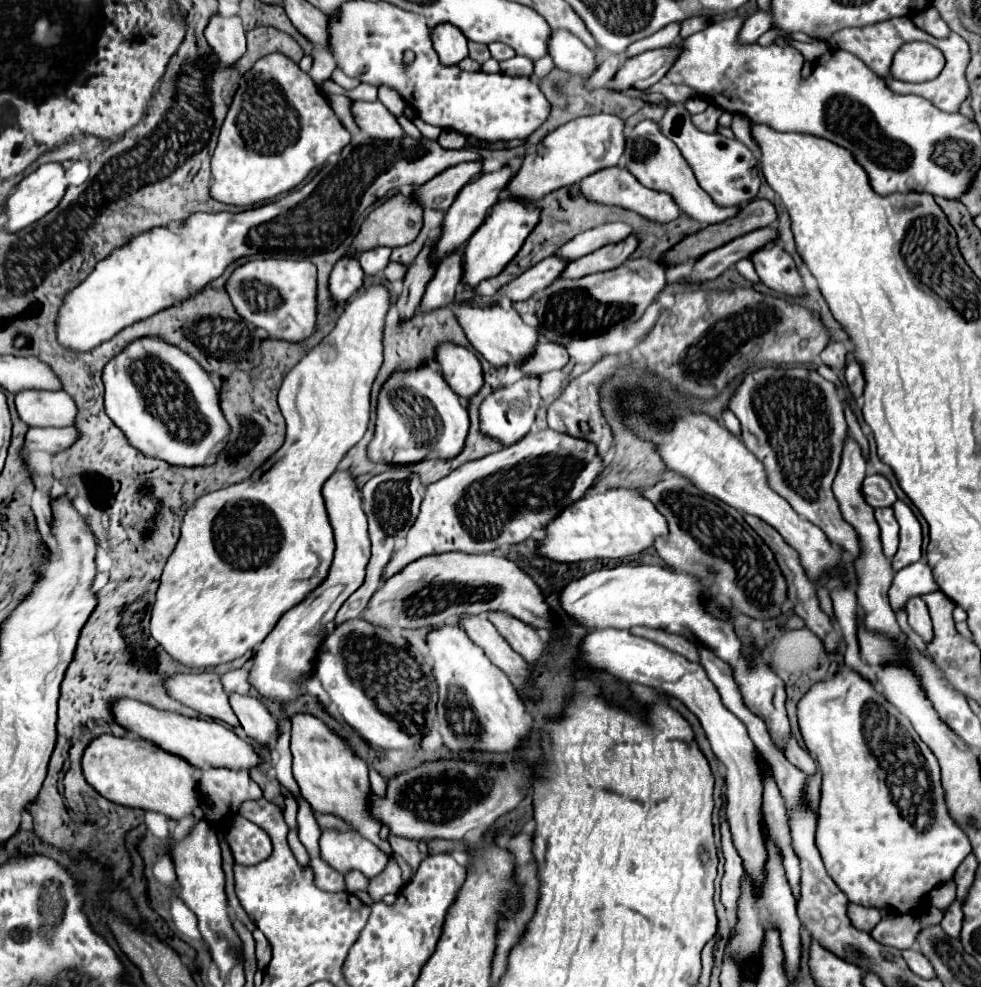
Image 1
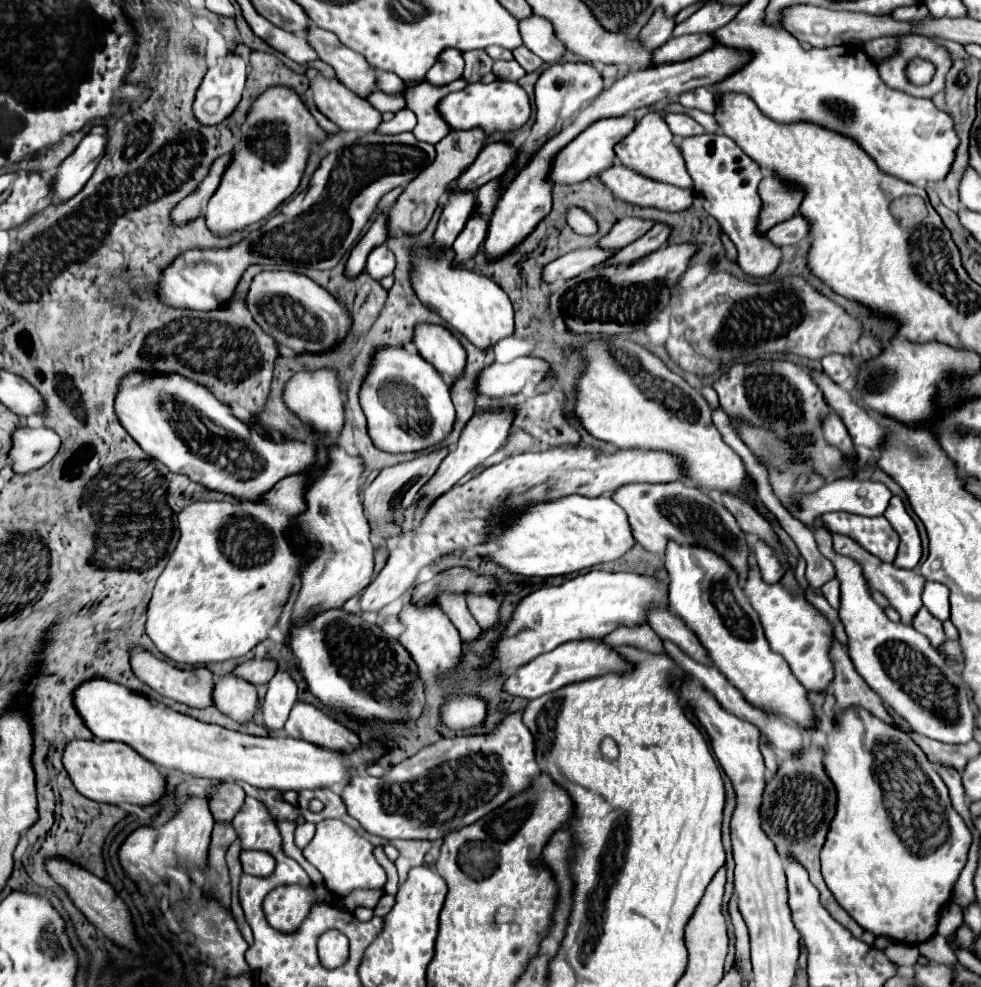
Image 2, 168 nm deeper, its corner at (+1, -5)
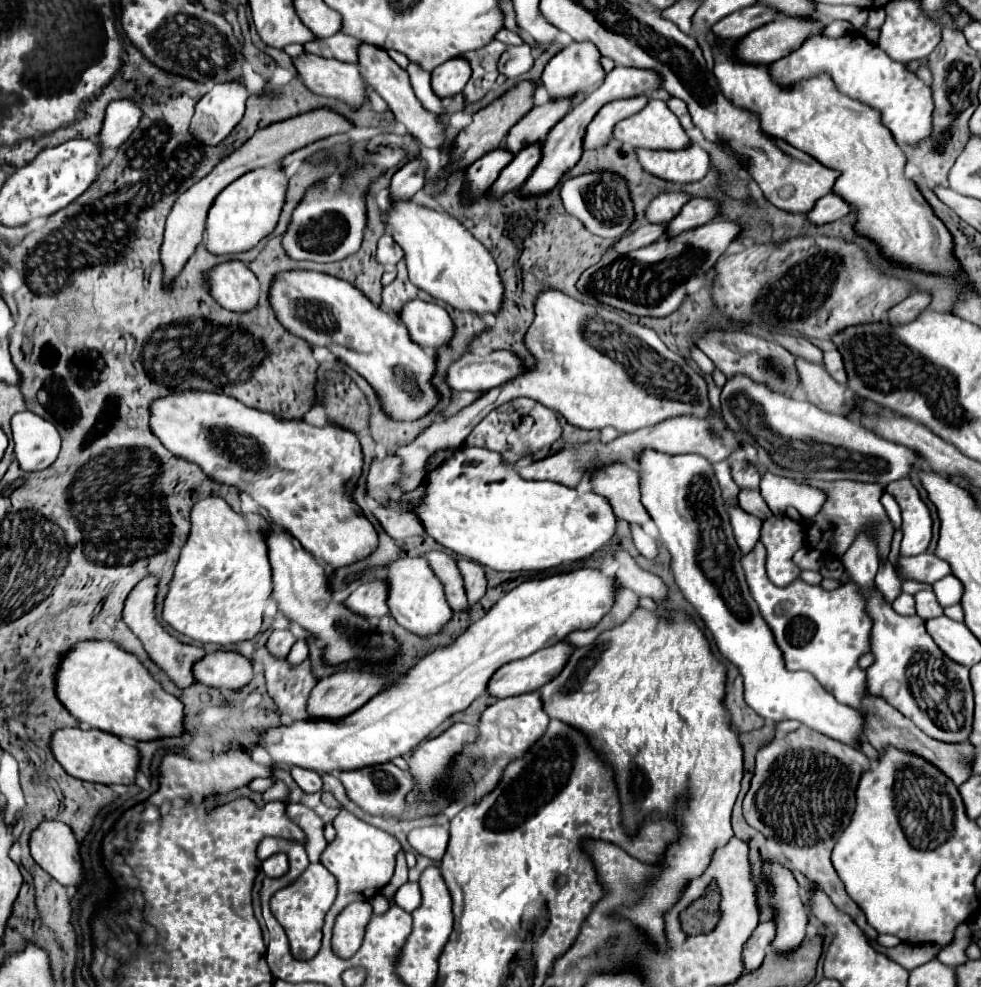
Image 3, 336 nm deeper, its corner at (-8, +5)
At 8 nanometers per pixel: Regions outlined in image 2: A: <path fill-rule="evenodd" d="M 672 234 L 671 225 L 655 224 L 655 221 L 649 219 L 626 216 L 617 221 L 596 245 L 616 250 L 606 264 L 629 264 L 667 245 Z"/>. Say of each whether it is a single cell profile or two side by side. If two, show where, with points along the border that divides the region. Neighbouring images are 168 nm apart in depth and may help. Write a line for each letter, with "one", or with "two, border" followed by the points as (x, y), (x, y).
A: two, border (654, 223), (646, 233), (616, 252)

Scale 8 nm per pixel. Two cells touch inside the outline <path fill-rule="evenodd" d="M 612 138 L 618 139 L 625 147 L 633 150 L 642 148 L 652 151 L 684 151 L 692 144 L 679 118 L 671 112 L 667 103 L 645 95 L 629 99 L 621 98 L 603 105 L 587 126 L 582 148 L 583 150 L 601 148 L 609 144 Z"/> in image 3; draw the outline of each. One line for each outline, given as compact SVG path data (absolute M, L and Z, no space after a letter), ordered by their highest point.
M639 95L629 99L610 101L603 105L587 126L583 136L583 150L594 150L609 144L617 123L624 122L624 119L642 111L647 106L649 98L650 96Z
M653 97L649 98L647 106L642 111L624 119L624 122L617 123L613 129L612 138L618 139L625 147L633 150L642 148L652 151L684 151L692 144L692 140L685 134L679 118L671 112L667 103Z

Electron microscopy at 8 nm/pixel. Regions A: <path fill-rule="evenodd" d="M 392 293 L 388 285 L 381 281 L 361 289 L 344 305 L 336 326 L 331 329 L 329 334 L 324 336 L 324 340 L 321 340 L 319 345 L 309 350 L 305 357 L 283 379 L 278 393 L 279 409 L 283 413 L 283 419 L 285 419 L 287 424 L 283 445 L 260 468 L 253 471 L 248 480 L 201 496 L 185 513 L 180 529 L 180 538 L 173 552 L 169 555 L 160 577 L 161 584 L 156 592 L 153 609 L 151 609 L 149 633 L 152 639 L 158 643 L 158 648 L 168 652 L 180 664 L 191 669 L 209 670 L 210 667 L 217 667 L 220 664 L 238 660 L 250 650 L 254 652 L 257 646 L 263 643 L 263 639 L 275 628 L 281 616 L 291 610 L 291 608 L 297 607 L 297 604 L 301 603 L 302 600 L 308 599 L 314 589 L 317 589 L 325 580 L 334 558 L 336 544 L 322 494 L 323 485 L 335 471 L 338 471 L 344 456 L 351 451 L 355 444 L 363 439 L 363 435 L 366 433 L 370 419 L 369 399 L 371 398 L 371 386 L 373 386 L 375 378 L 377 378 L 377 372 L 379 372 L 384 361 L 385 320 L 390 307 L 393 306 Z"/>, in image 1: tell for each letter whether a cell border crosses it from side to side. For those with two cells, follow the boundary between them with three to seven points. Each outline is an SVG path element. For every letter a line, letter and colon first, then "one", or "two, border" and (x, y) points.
A: one

